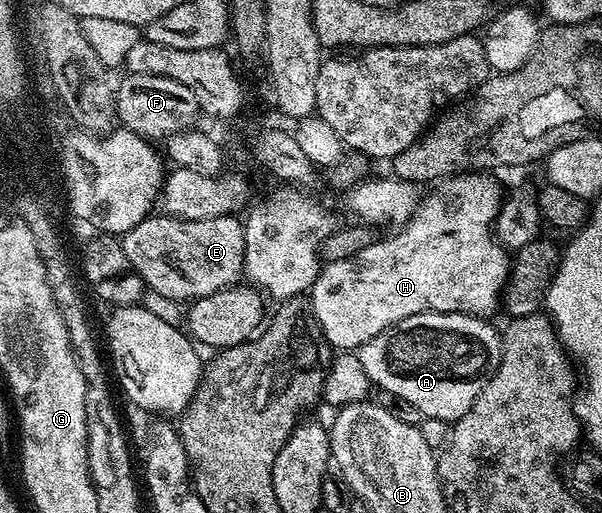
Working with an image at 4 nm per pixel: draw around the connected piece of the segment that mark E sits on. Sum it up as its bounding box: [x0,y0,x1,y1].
[121,213,245,301]

